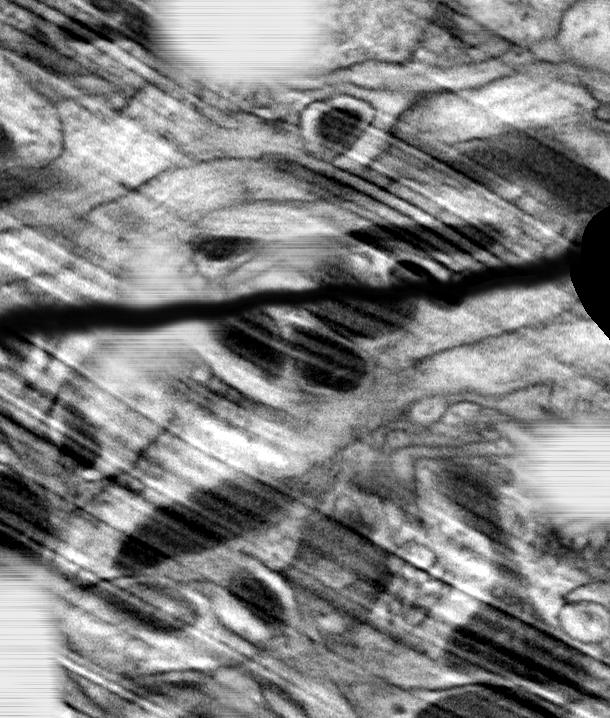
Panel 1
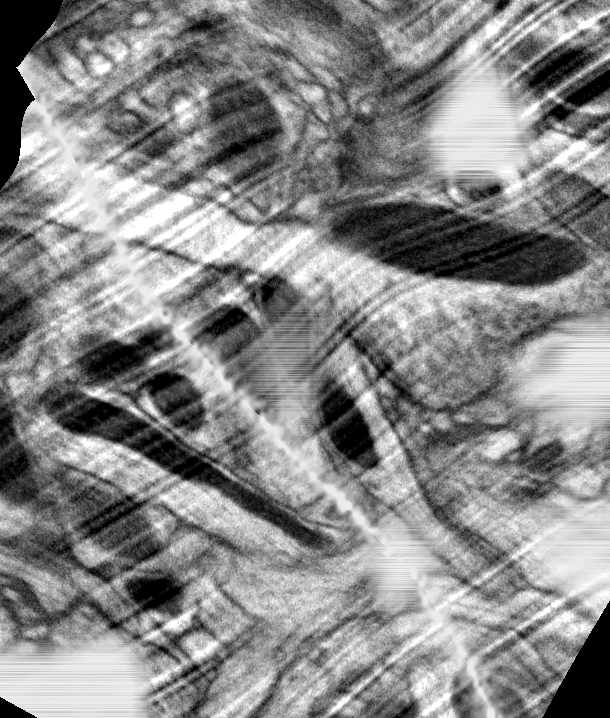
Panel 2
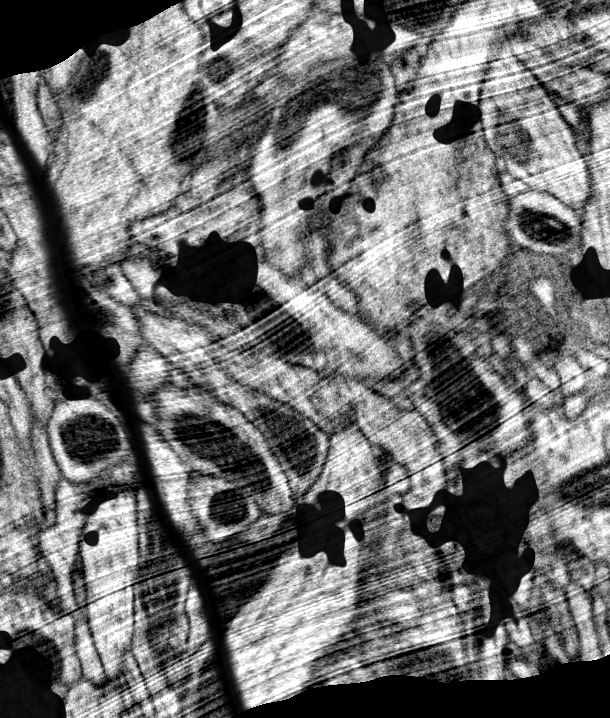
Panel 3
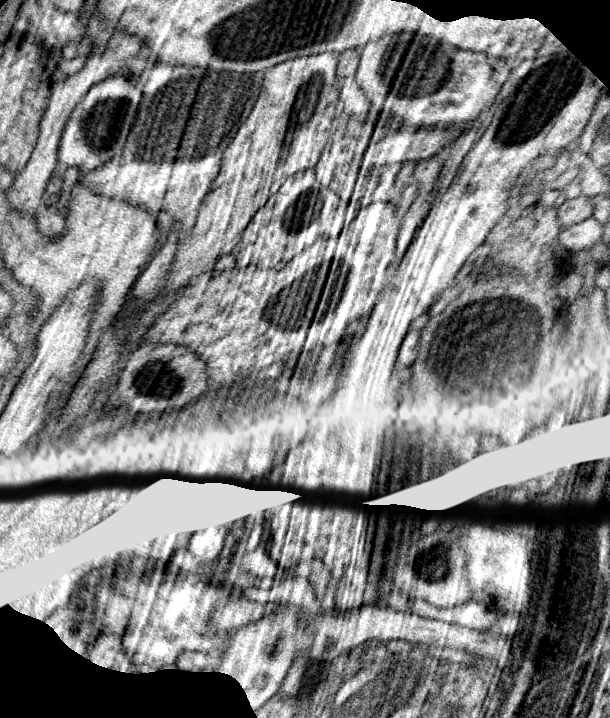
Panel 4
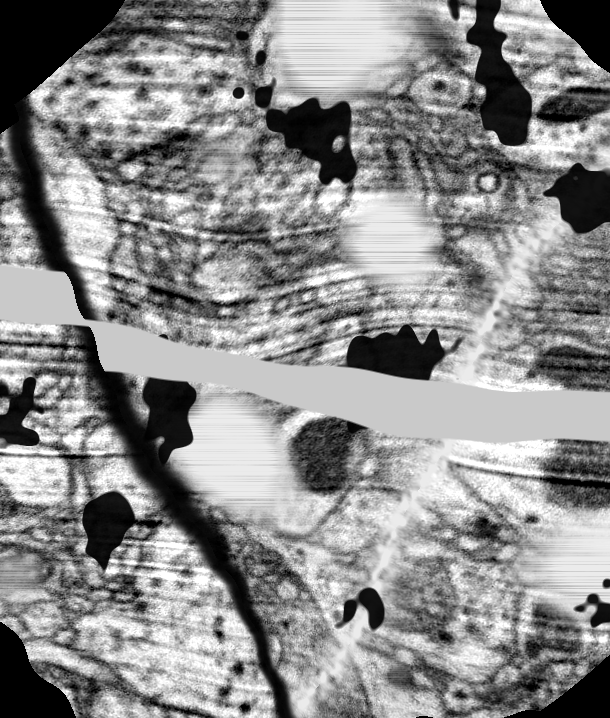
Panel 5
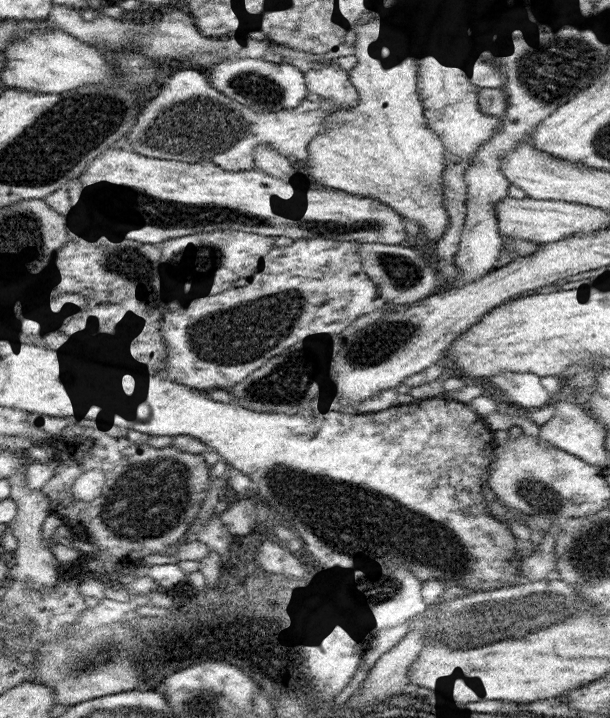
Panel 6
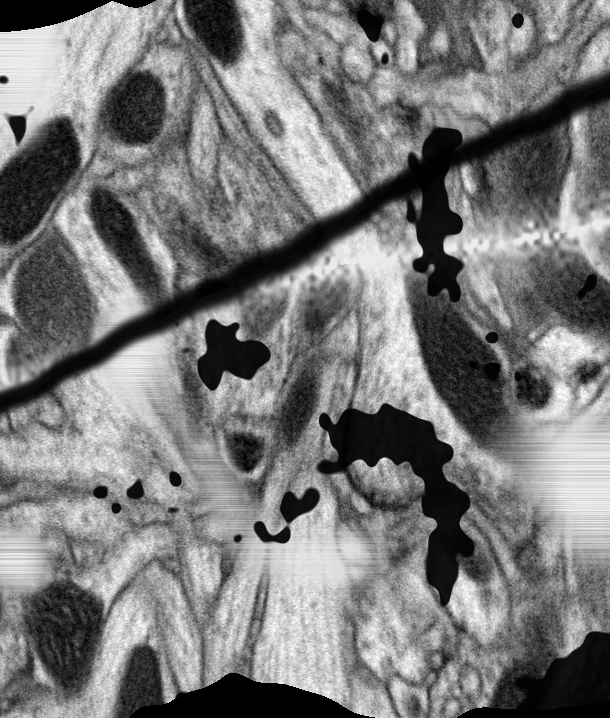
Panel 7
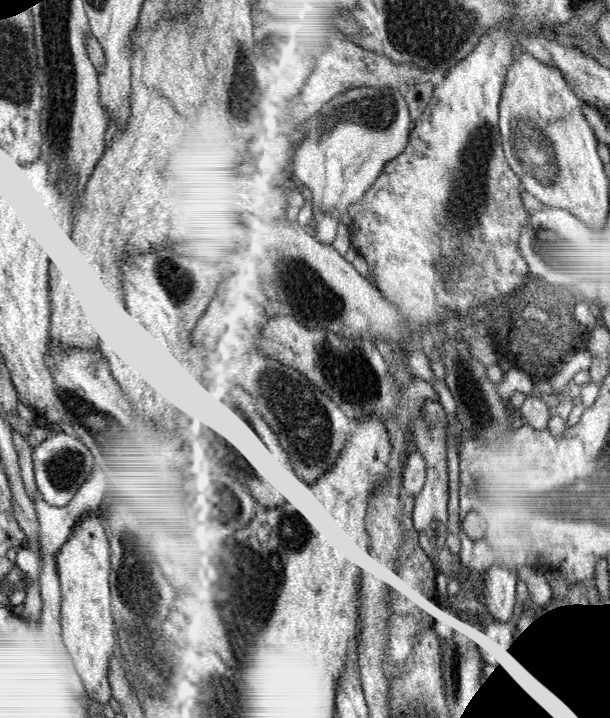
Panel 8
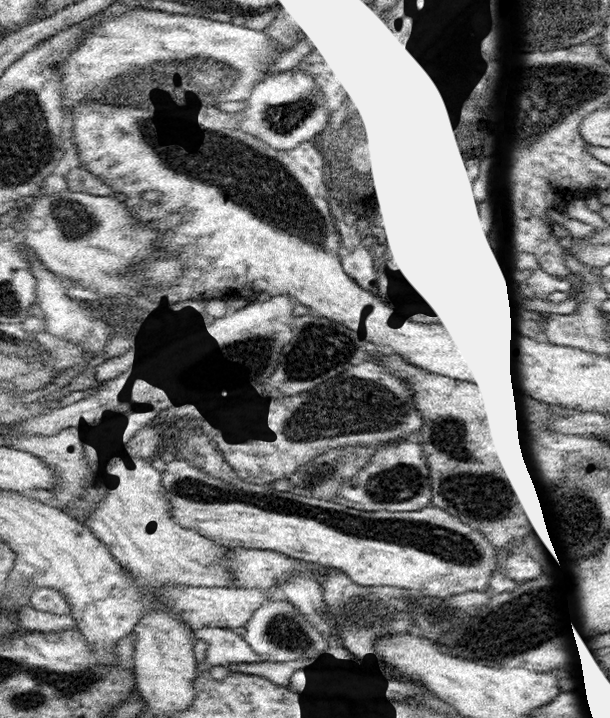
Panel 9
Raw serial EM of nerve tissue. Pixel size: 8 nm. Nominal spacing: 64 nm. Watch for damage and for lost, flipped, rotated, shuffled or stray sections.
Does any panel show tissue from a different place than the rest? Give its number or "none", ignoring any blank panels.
5

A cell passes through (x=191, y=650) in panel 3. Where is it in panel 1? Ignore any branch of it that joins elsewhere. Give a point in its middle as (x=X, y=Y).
(x=546, y=228)

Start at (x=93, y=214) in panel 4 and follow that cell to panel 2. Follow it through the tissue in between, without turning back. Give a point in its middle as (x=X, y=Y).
(x=296, y=607)

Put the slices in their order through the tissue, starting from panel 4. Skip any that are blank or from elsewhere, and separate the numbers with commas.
4, 7, 6, 2, 9, 1, 8, 3

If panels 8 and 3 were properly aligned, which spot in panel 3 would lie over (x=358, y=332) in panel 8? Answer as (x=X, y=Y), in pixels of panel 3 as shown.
(x=336, y=366)

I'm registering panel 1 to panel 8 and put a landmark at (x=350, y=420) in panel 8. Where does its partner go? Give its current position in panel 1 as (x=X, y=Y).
(x=366, y=352)

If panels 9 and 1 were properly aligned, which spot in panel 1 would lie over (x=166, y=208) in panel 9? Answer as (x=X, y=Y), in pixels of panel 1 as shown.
(x=146, y=471)

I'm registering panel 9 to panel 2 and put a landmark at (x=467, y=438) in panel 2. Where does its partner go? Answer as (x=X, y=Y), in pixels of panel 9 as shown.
(x=98, y=316)

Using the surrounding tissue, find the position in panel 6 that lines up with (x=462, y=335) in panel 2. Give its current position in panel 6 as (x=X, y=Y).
(x=442, y=465)

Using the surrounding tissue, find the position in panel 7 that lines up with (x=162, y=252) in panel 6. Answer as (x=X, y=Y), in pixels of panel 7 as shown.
(x=192, y=278)

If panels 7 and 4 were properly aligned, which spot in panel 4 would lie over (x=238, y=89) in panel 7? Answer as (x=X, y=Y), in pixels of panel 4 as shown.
(x=479, y=157)

